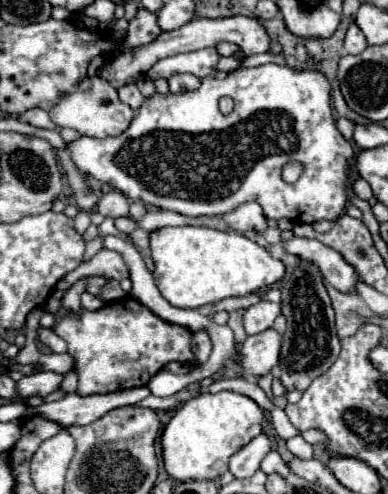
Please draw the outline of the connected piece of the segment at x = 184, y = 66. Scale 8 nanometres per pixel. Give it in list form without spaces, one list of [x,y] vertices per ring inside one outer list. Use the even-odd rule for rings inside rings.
[[[205,47],[199,51],[191,51],[191,53],[179,53],[173,57],[167,57],[165,61],[159,61],[147,75],[151,79],[163,77],[169,79],[173,73],[191,73],[199,79],[207,77],[213,73],[213,65],[217,63],[219,55],[215,47]]]

